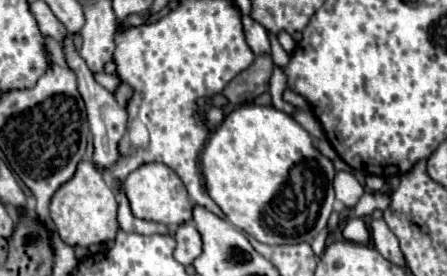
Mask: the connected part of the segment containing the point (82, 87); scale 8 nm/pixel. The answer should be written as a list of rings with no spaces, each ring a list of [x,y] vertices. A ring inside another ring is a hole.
[[[66,38],[66,42],[62,44],[64,52],[66,52],[66,58],[68,58],[68,66],[76,72],[78,76],[78,90],[86,102],[86,110],[88,110],[88,122],[90,122],[90,130],[94,134],[94,164],[104,170],[104,168],[110,168],[116,158],[118,158],[118,142],[120,138],[124,136],[126,132],[126,120],[128,120],[128,114],[126,114],[126,108],[120,106],[114,96],[102,88],[94,78],[92,78],[92,72],[88,70],[86,62],[80,58],[80,54],[76,52],[74,44],[72,44],[72,38]]]

